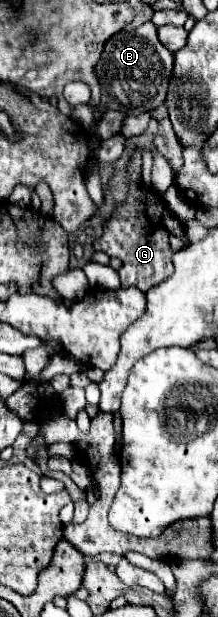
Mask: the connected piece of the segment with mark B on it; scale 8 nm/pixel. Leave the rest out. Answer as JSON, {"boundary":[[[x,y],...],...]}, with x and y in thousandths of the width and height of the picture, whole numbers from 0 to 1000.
{"boundary":[[[661,37],[606,50],[560,47],[514,57],[477,73],[459,99],[431,105],[431,118],[450,122],[468,144],[450,180],[560,180],[578,186],[642,186],[761,167],[761,151],[789,128],[780,112],[798,112],[798,86],[780,86],[789,83],[734,70],[725,50],[697,37]]]}

